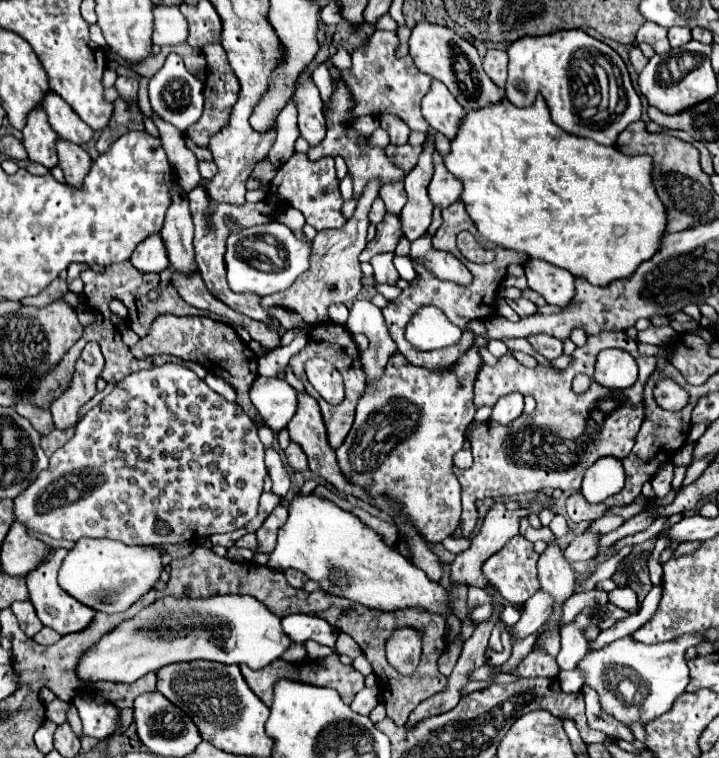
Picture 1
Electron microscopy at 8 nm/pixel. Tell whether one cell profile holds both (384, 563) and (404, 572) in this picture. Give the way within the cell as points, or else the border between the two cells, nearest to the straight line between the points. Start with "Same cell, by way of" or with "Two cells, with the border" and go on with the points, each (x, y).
Same cell, by way of (395, 562)

